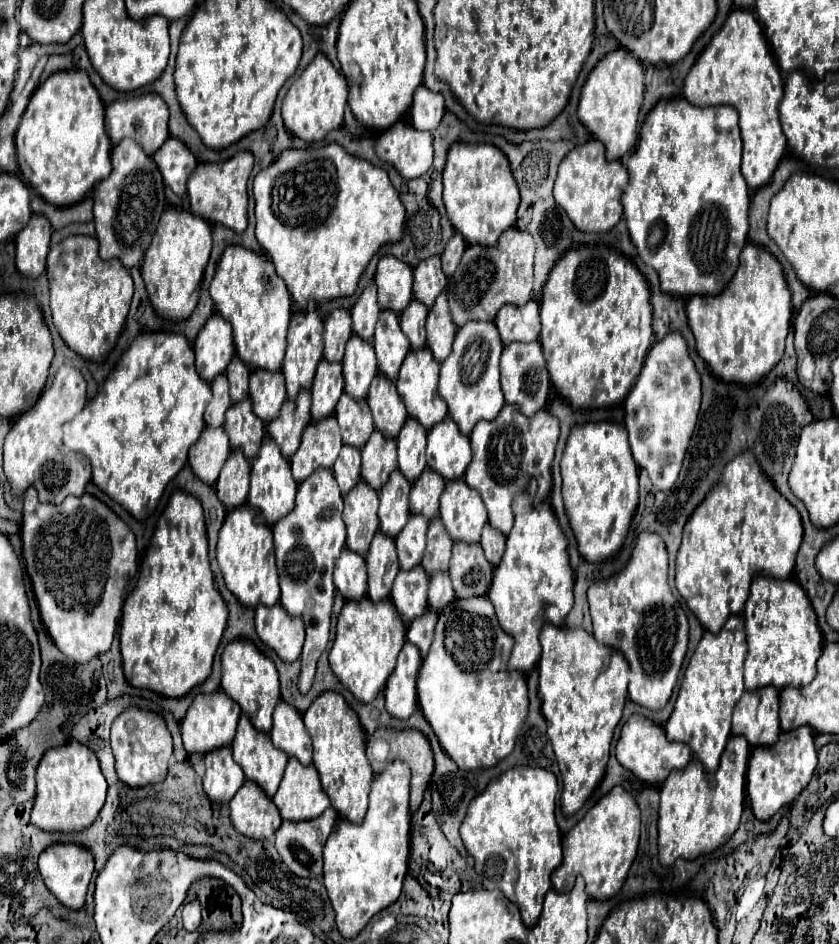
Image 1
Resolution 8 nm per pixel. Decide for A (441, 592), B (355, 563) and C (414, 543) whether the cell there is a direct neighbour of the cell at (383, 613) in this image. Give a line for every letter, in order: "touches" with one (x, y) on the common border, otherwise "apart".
A: apart
B: touches (355, 599)
C: apart

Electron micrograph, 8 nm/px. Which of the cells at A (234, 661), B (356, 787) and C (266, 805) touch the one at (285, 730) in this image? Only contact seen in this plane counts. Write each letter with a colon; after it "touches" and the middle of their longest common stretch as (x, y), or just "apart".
A: touches (272, 716)
B: touches (310, 737)
C: apart

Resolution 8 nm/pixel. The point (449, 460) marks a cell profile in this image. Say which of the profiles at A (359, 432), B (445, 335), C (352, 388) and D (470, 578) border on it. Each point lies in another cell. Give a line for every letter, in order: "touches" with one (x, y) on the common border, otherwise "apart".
A: apart
B: apart
C: apart
D: apart

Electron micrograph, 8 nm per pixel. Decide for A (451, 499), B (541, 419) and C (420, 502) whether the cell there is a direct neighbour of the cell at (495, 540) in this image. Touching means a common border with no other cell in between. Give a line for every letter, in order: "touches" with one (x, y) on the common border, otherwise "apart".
A: touches (481, 532)
B: touches (496, 529)
C: apart

